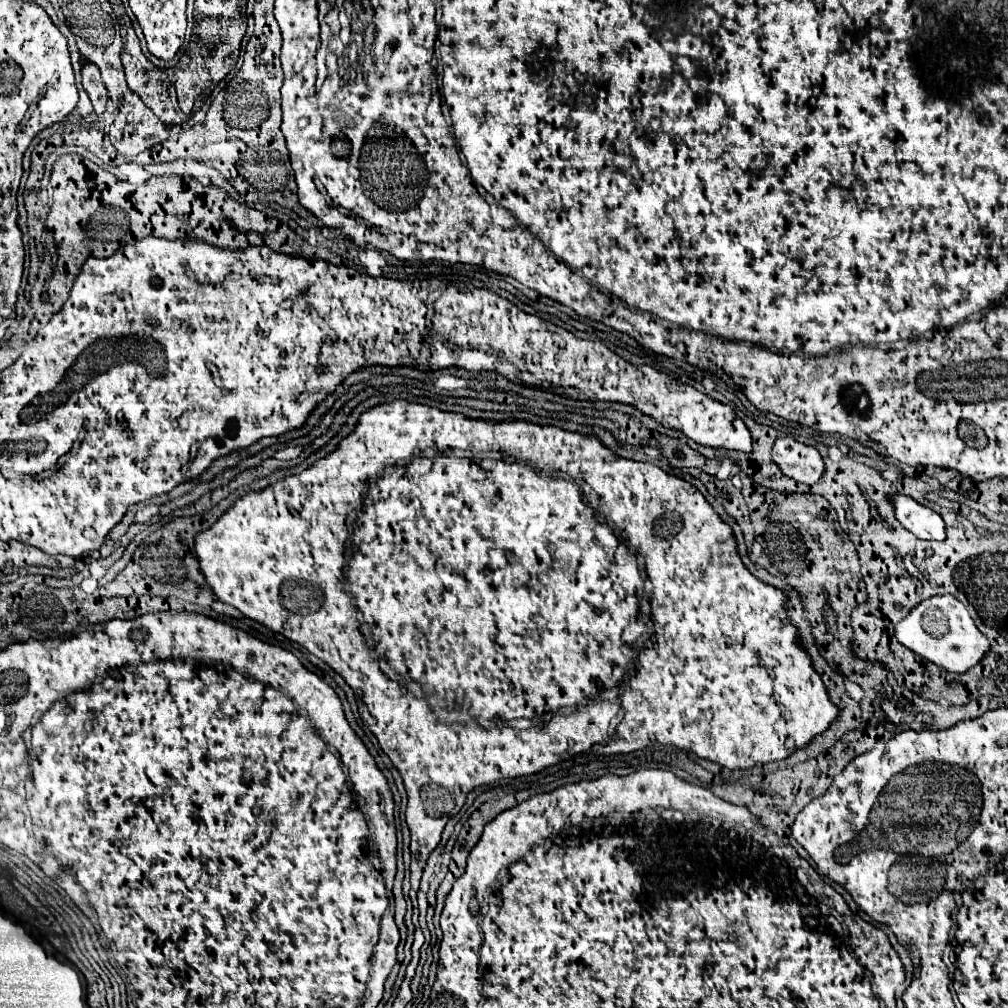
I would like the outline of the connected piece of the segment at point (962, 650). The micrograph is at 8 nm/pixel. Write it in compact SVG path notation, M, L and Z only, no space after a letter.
M949 594L931 596L921 604L917 604L909 612L909 616L895 626L895 634L897 634L897 640L903 646L907 646L911 652L937 664L939 668L945 668L957 674L963 674L969 668L973 668L991 648L989 638L979 632L967 608L955 596L949 596Z

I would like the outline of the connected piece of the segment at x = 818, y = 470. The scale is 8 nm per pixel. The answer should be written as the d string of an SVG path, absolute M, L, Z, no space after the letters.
M792 436L776 440L771 458L781 468L781 472L797 482L815 484L823 476L823 458L821 454L807 444L797 442Z

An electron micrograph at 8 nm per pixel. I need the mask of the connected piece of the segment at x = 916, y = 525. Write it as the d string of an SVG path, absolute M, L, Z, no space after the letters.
M893 496L893 506L895 506L895 516L897 520L913 532L921 540L945 540L945 522L943 518L933 512L927 506L921 506L909 496Z

